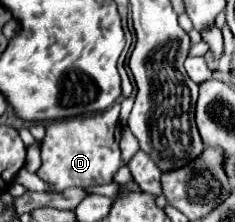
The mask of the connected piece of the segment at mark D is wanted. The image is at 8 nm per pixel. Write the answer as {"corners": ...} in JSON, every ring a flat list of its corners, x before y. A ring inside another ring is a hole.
{"corners":[[112,105,104,113,85,113,75,117,50,122,42,141,42,167,36,175,50,185,50,193,60,193,70,187,104,185,126,163,120,157,120,105]]}

